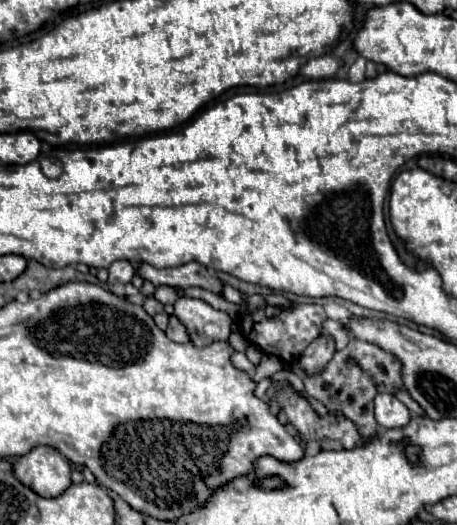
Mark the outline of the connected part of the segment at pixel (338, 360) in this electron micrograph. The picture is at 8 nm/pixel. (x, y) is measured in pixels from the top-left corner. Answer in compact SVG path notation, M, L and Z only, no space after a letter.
M350 339L350 343L342 351L334 353L328 367L320 375L306 377L304 385L306 385L306 391L312 397L316 397L320 403L324 403L328 407L330 413L342 413L342 417L350 417L350 421L354 421L354 425L358 425L358 433L362 437L374 437L378 433L378 423L376 423L376 417L374 417L374 397L378 393L396 395L396 391L404 389L404 385L402 385L402 363L398 361L398 357L394 357L392 353L386 353L384 349L378 349L378 345L374 345L374 343Z

